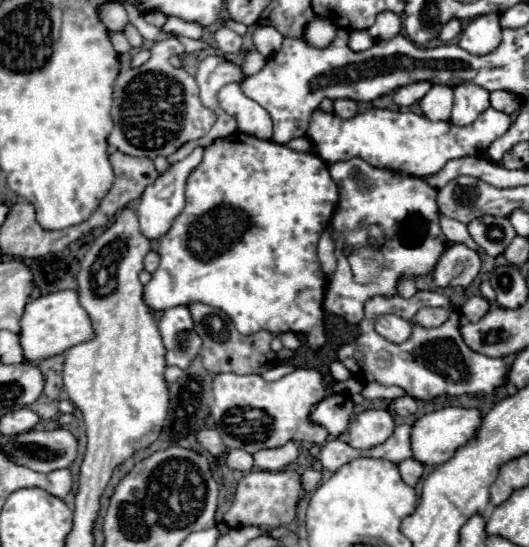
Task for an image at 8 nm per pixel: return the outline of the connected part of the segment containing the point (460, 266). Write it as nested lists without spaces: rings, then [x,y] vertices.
[[[450,244],[440,256],[434,270],[434,284],[444,286],[468,286],[480,272],[480,254],[466,244]]]

